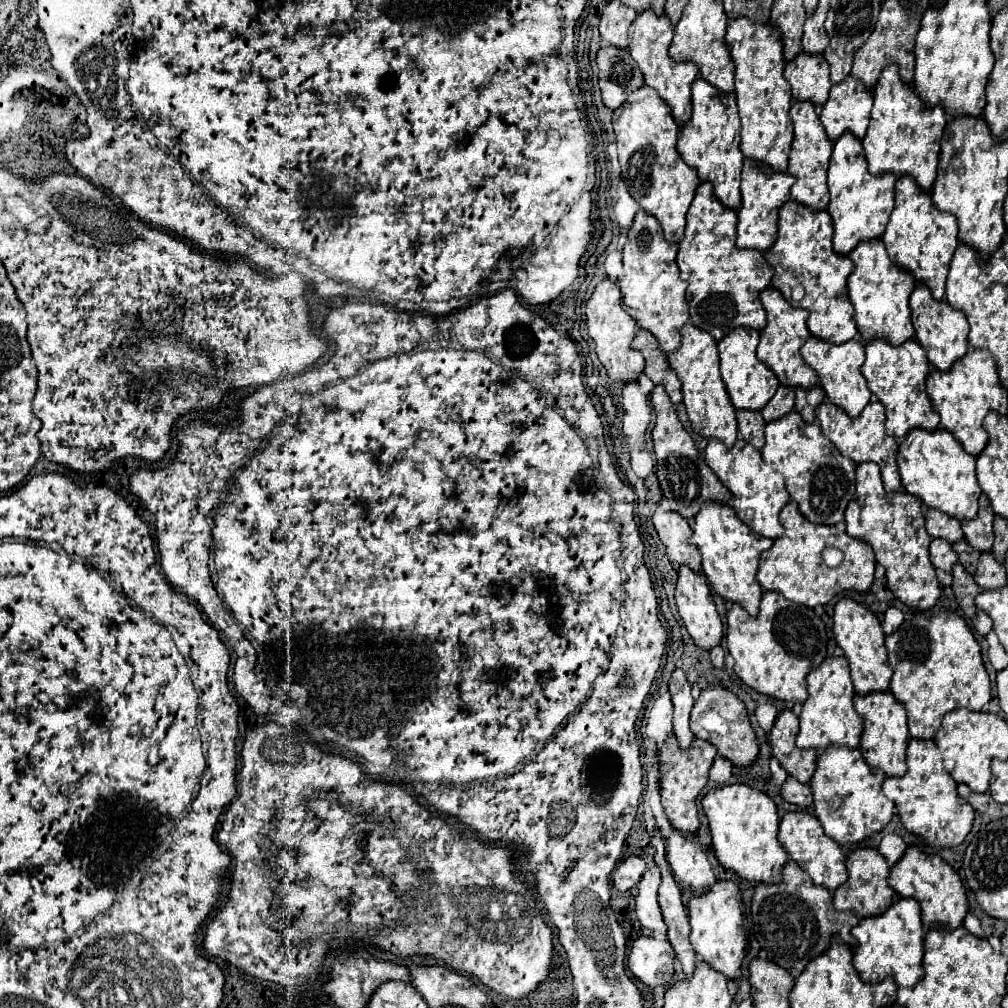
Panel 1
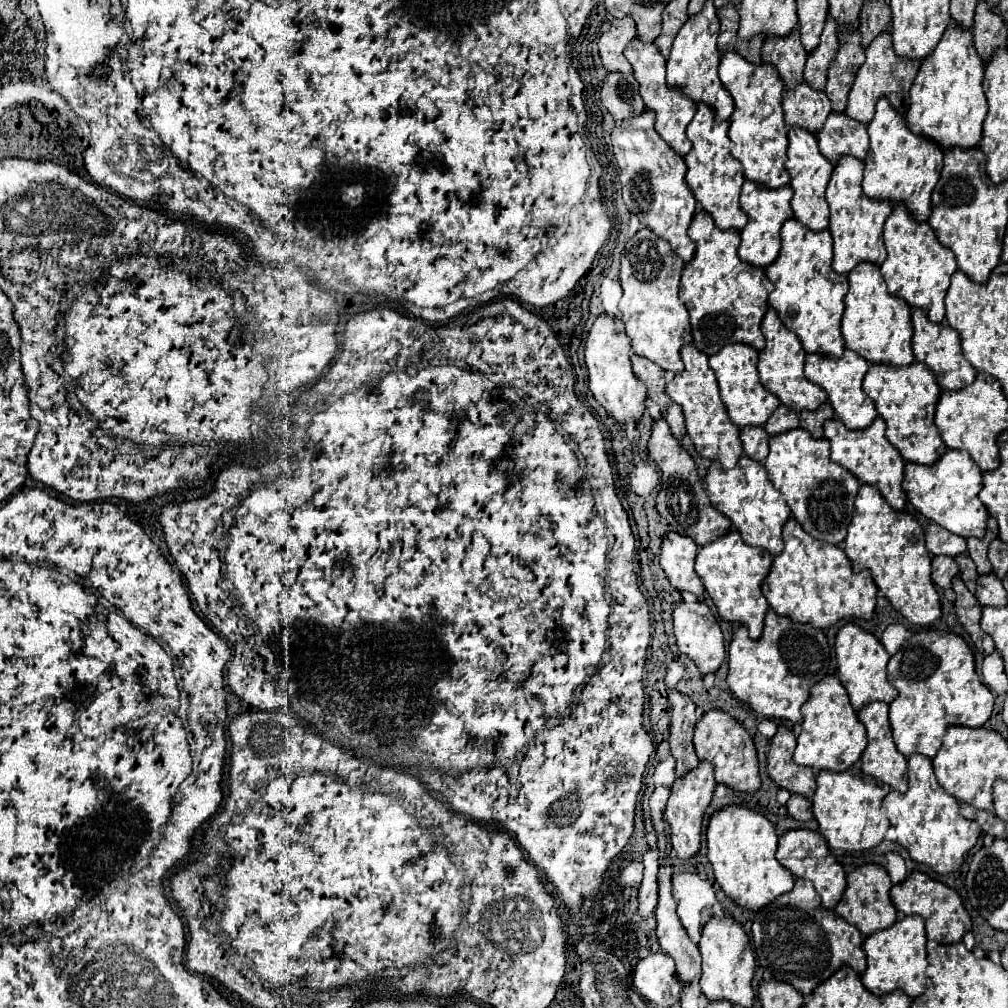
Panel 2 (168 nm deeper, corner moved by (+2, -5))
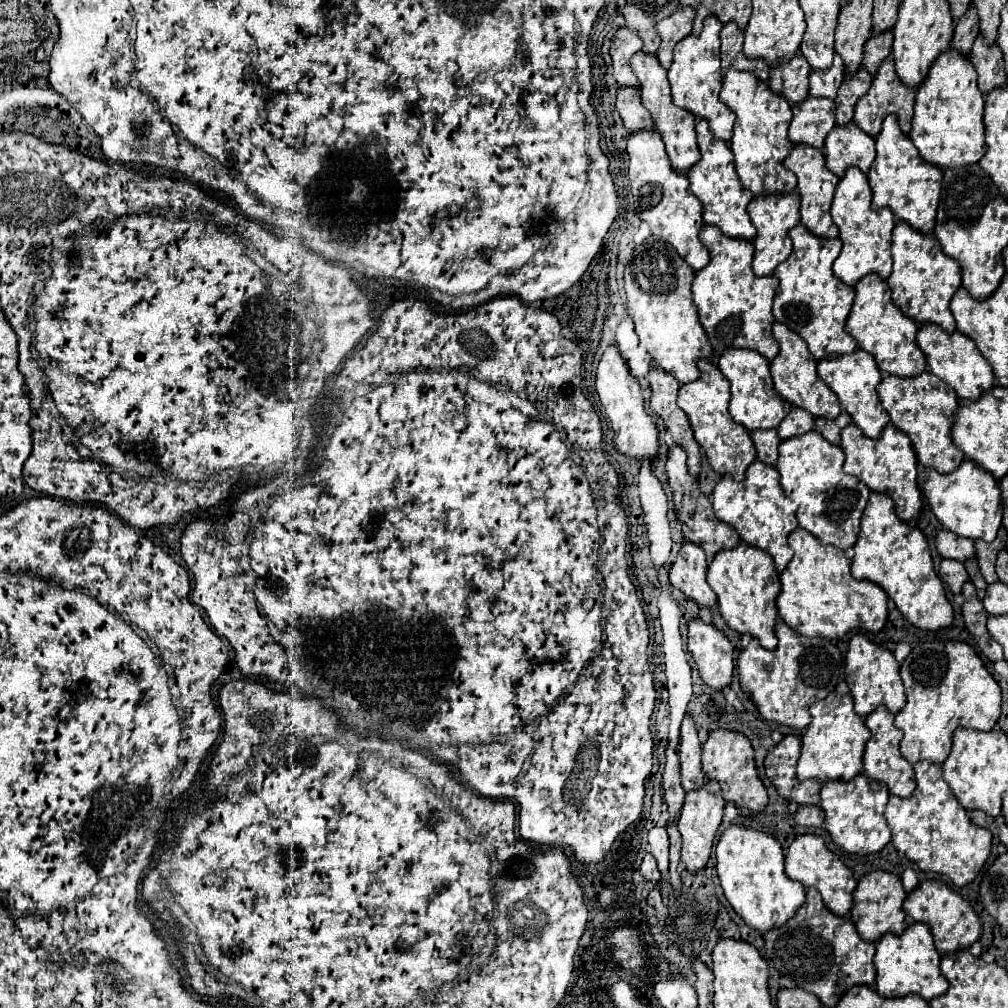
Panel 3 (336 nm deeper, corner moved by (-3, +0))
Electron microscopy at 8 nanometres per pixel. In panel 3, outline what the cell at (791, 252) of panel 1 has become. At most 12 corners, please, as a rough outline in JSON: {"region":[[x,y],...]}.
{"region":[[790,229],[774,317],[814,359],[852,353],[854,287],[832,273],[840,239]]}

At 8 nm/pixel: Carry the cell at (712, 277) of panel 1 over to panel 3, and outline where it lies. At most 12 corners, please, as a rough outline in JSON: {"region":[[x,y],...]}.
{"region":[[702,225],[710,263],[692,297],[714,353],[768,359],[778,279],[754,275],[750,241]]}

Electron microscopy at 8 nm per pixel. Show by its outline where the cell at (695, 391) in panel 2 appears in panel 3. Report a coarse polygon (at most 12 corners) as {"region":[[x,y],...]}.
{"region":[[706,359],[678,407],[712,469],[742,481],[756,459],[728,413],[730,383]]}

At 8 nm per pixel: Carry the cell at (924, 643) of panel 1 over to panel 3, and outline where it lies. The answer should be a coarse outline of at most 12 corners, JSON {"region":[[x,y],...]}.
{"region":[[918,643],[894,723],[906,761],[990,731],[1002,691],[972,645]]}

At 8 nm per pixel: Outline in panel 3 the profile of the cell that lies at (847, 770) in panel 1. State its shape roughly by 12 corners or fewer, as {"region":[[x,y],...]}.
{"region":[[824,781],[824,827],[848,853],[890,841],[886,783]]}

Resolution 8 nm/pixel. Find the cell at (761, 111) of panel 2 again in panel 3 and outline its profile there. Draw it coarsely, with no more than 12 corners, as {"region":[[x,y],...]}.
{"region":[[748,71],[720,99],[736,113],[730,147],[746,189],[790,193],[790,103]]}

